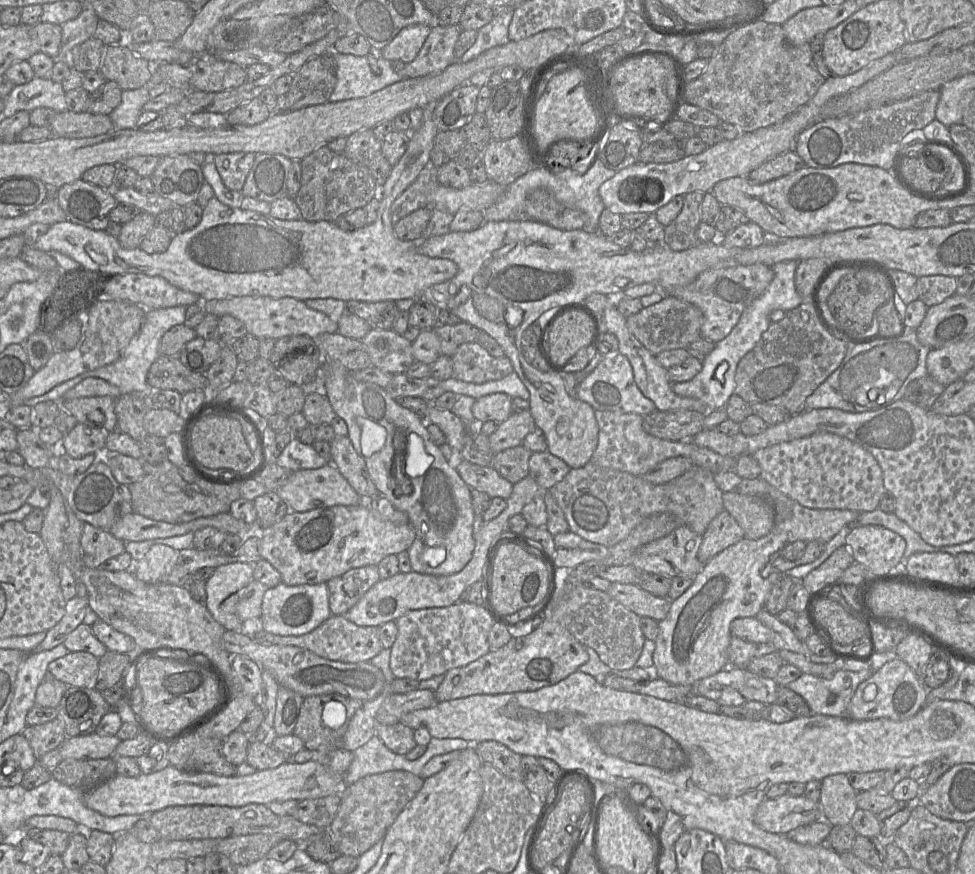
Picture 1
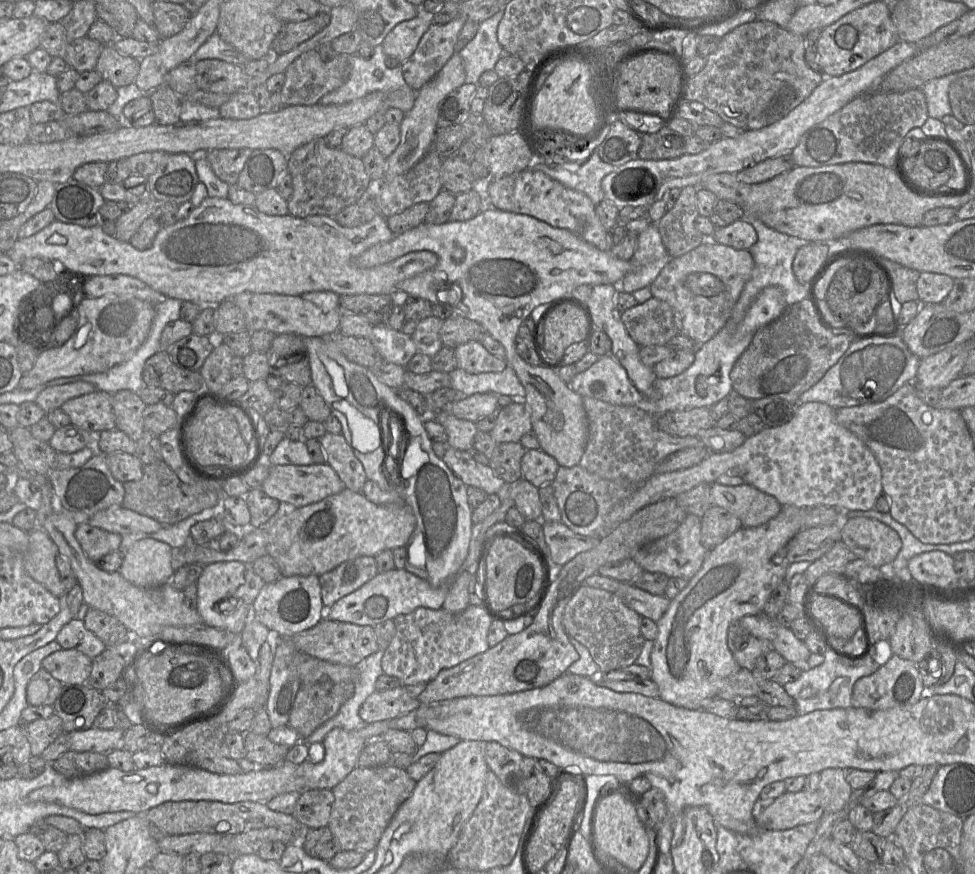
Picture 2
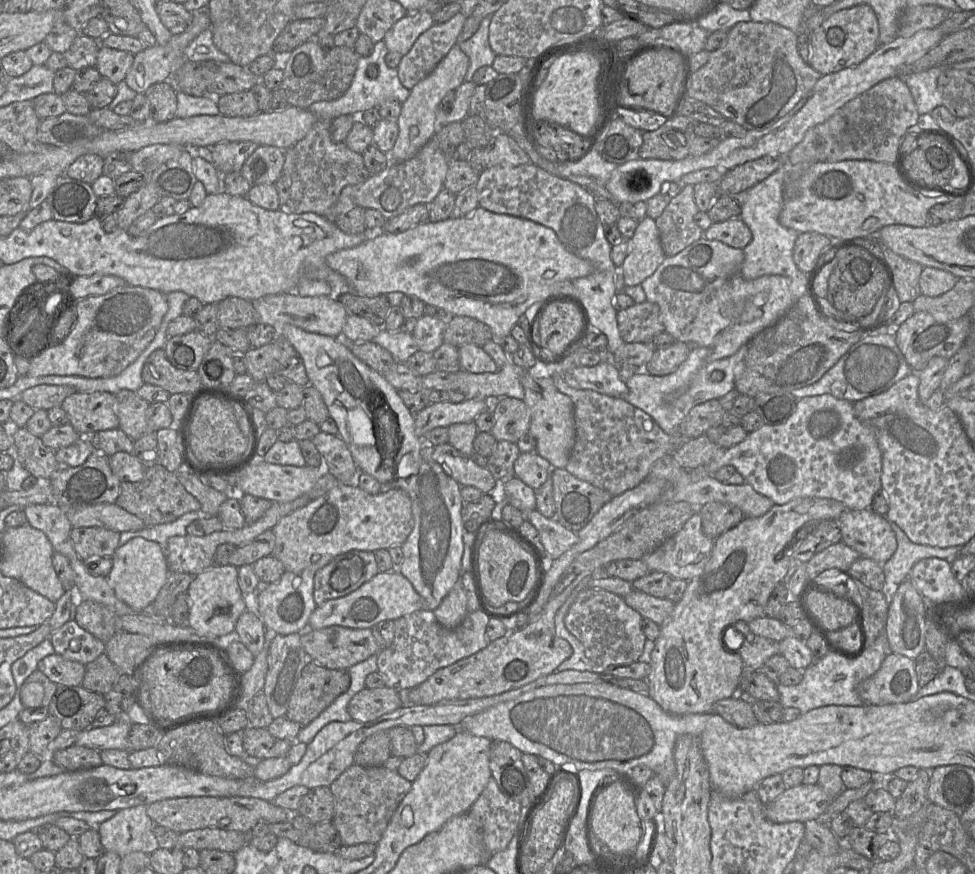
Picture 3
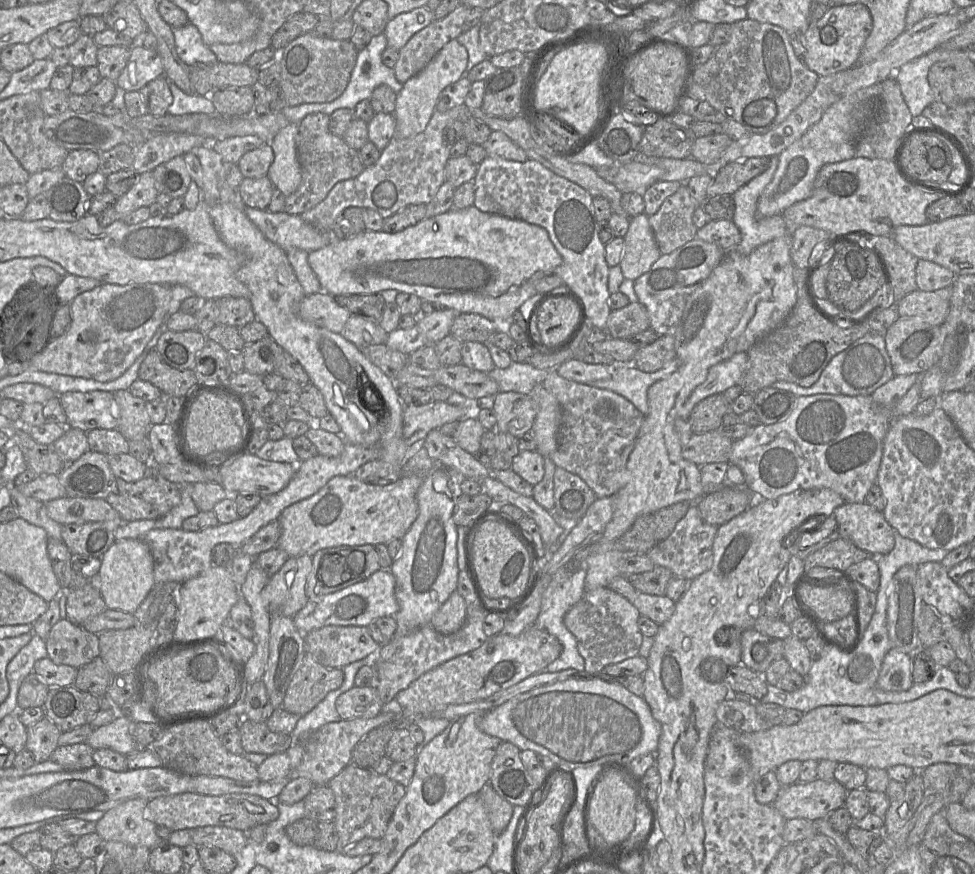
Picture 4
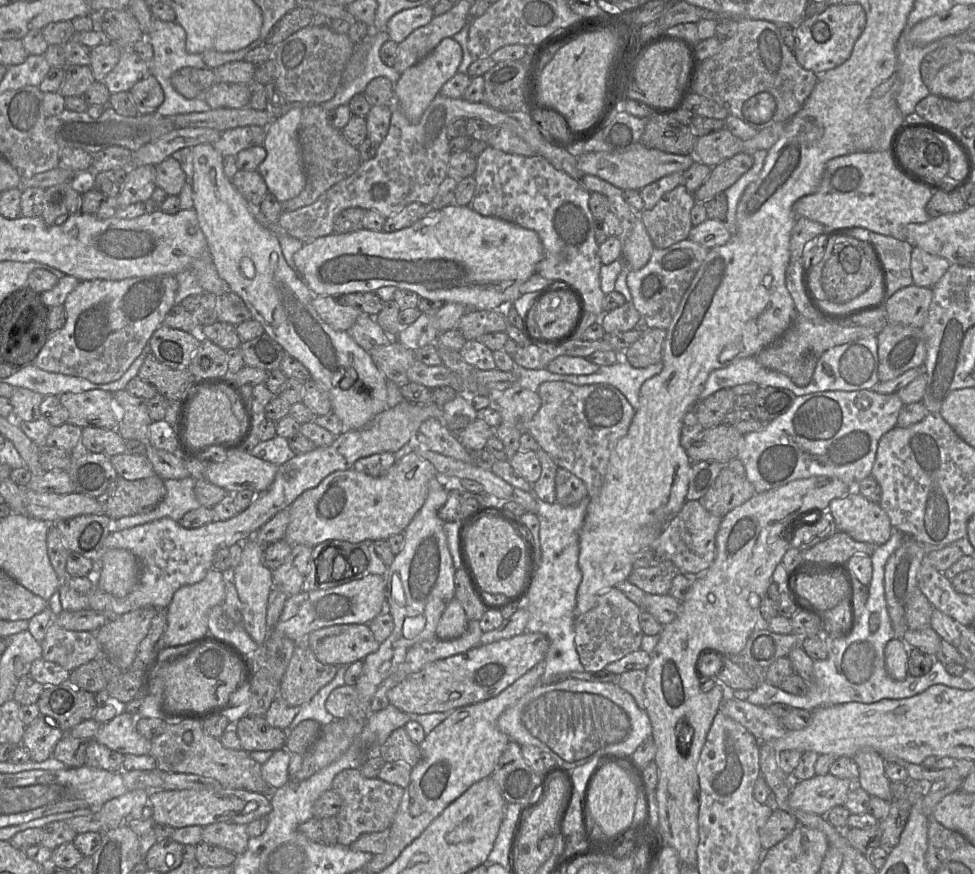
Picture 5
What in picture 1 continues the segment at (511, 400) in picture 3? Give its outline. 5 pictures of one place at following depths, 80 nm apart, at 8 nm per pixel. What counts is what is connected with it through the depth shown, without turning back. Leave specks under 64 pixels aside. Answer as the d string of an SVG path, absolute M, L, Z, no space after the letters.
M529 409L513 411L496 430L488 436L492 454L522 444L525 436L535 430L536 424Z

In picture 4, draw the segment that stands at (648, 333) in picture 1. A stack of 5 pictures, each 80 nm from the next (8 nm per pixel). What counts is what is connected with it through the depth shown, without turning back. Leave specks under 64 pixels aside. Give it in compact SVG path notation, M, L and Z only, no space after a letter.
M630 302L621 309L611 311L605 331L608 337L630 339L649 328L650 318L645 306L640 302Z

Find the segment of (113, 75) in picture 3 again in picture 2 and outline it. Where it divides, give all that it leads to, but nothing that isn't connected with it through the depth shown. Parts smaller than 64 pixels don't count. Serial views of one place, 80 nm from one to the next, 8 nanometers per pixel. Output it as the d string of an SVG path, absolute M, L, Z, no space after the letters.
M104 45L95 70L104 81L119 88L135 82L140 69L139 61L117 51L112 45Z

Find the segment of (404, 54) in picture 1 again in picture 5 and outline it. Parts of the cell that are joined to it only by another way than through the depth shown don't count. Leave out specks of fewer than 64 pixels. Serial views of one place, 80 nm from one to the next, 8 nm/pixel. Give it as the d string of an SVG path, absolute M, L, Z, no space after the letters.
M420 5L400 11L386 25L389 39L399 44L413 31L426 26L433 17L433 9L427 5Z

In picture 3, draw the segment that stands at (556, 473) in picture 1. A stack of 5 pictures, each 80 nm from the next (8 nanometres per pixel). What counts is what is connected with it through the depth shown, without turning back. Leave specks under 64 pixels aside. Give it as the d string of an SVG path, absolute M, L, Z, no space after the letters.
M536 451L520 452L514 463L515 476L534 490L545 483L552 469L551 463Z

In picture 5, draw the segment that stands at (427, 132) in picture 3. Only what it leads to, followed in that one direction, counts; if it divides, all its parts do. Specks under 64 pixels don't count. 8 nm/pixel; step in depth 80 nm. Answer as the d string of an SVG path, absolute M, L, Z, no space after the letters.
M445 38L429 55L400 75L394 86L395 100L410 122L417 123L420 120L442 86L458 72L462 57L461 46L453 38Z

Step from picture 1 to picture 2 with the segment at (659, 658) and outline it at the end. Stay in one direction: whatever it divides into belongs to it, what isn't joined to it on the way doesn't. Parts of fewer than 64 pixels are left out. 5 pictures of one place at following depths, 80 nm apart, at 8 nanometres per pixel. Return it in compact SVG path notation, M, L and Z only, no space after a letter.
M795 505L782 506L780 513L765 524L758 527L741 527L722 543L708 551L700 570L688 580L687 586L671 600L668 610L661 619L656 622L658 634L656 639L653 641L654 646L651 651L650 679L653 680L659 688L659 698L677 707L689 710L701 709L702 701L704 699L717 697L718 690L722 687L722 680L741 669L728 646L729 628L733 624L737 623L743 616L761 614L773 589L784 580L785 574L790 565L787 560L787 555L780 564L774 564L772 562L772 558L780 548L786 547L789 541L799 531L806 529L804 528L805 509L805 507L798 507Z

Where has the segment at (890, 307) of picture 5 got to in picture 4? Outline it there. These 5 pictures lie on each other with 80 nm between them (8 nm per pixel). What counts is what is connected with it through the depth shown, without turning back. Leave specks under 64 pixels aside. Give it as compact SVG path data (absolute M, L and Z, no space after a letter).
M951 287L924 292L915 290L896 303L899 317L920 317L933 326L941 326L950 308Z

